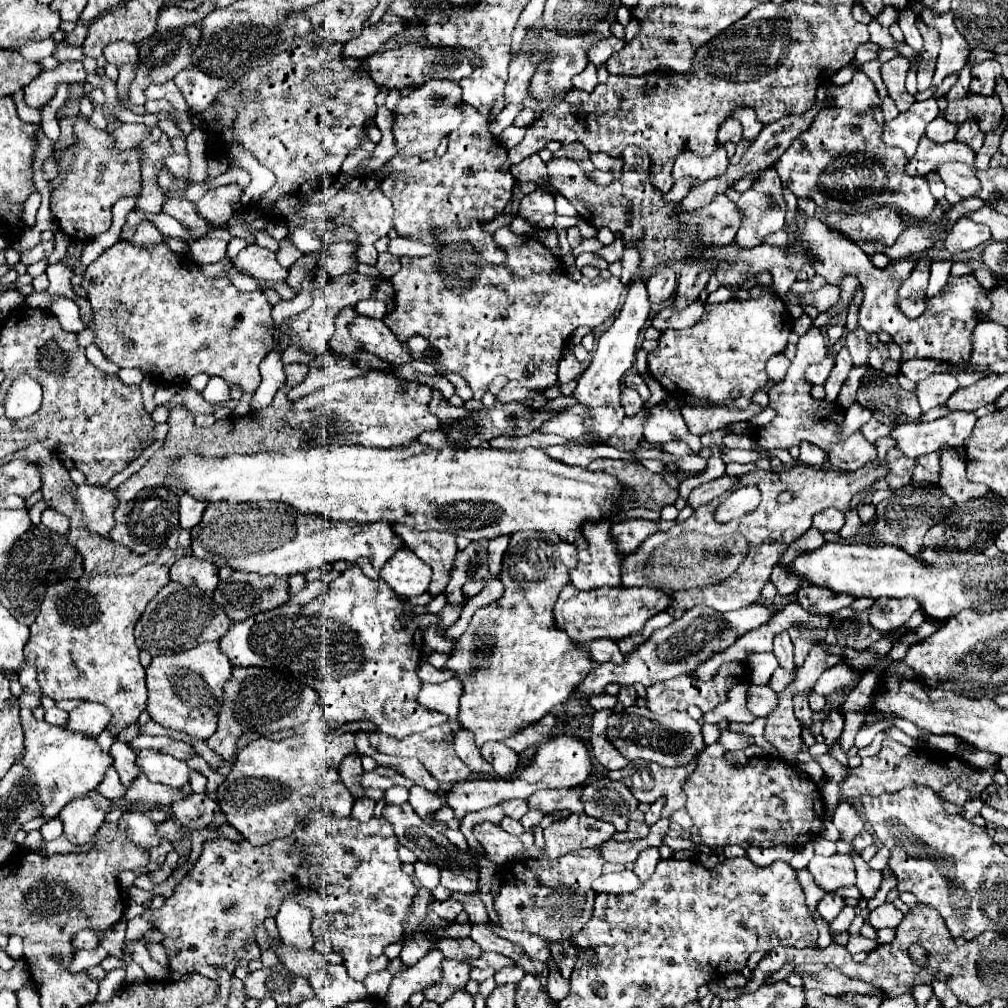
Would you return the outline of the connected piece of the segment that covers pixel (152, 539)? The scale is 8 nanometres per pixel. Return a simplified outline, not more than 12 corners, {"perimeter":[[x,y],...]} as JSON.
{"perimeter":[[142,489],[108,533],[136,555],[178,529],[178,497]]}

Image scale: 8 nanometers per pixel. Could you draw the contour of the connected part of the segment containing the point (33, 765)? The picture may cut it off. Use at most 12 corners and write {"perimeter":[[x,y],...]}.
{"perimeter":[[20,709],[26,751],[16,759],[54,819],[112,765],[94,739]]}

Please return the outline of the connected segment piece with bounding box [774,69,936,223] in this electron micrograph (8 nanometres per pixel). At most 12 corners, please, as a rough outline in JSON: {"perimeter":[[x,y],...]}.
{"perimeter":[[864,71],[776,161],[824,211],[936,207],[906,155],[882,143]]}

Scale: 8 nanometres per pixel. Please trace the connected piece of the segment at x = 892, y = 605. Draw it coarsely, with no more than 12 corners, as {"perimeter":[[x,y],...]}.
{"perimeter":[[876,599],[870,625],[880,633],[902,627],[920,603],[906,599]]}

